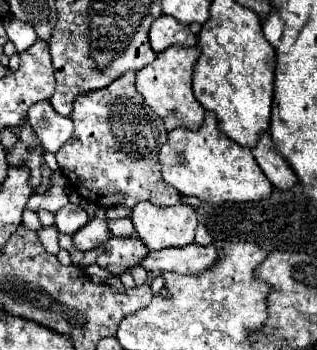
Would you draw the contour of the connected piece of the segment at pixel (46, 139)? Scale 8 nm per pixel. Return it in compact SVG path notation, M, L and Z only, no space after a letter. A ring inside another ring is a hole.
M48 100L36 102L28 110L28 122L32 124L34 132L38 134L44 150L52 152L52 154L56 154L68 142L68 138L72 136L72 130L74 130L72 120L54 112L54 108L50 106Z

